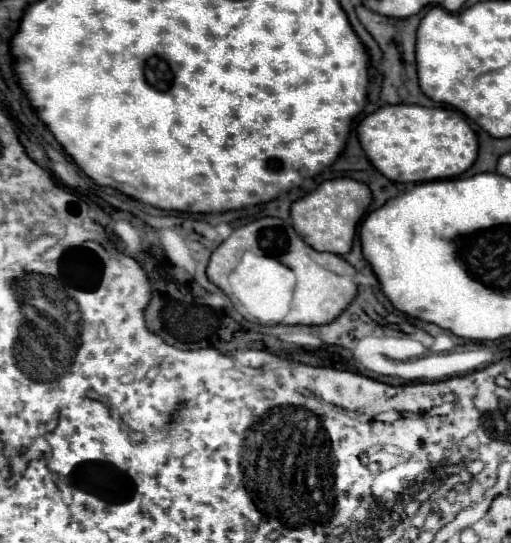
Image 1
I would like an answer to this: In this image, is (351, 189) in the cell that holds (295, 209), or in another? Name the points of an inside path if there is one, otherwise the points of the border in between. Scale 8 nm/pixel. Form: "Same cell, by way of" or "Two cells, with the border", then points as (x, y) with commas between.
Same cell, by way of (335, 200)

